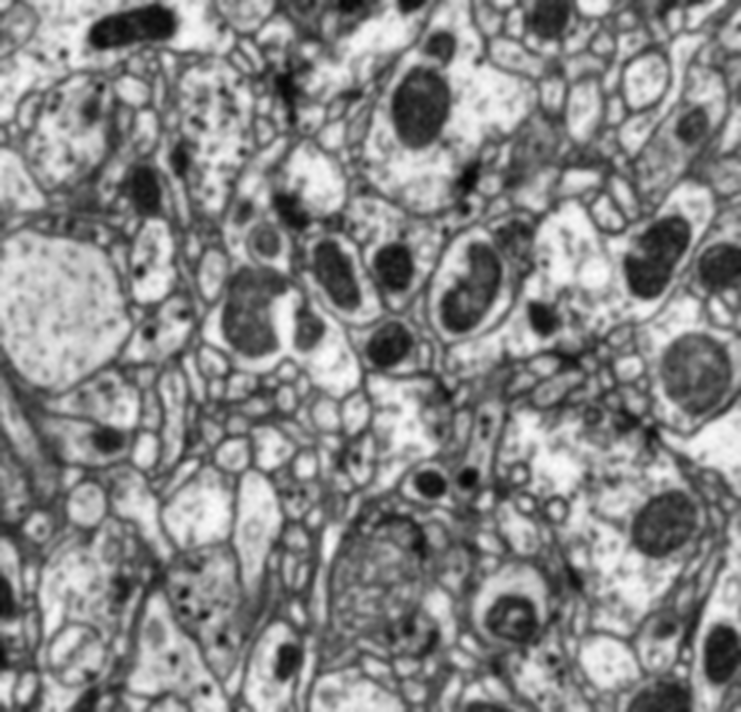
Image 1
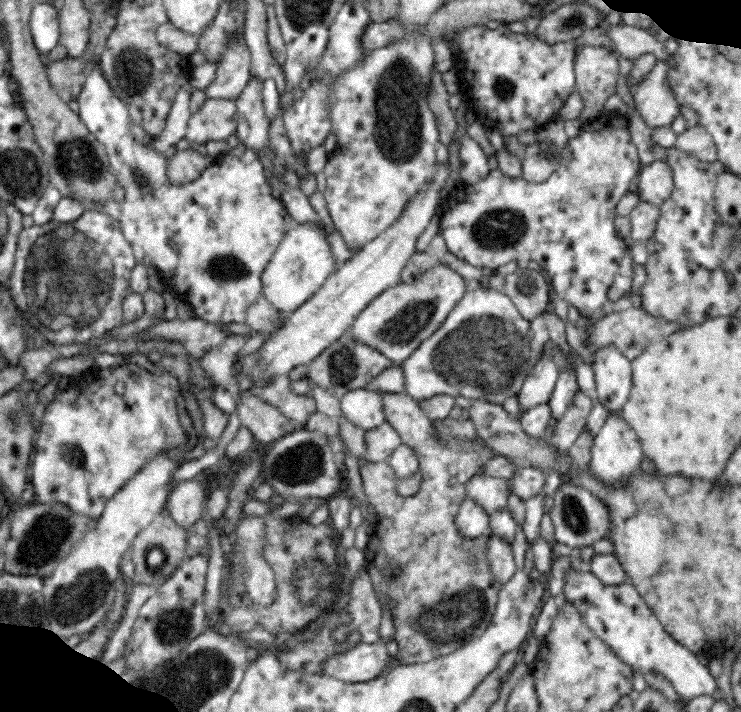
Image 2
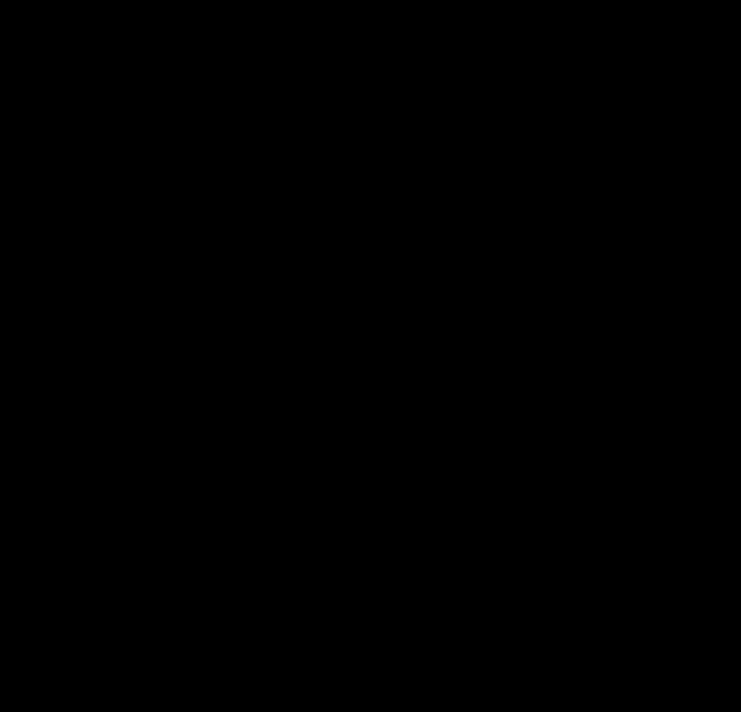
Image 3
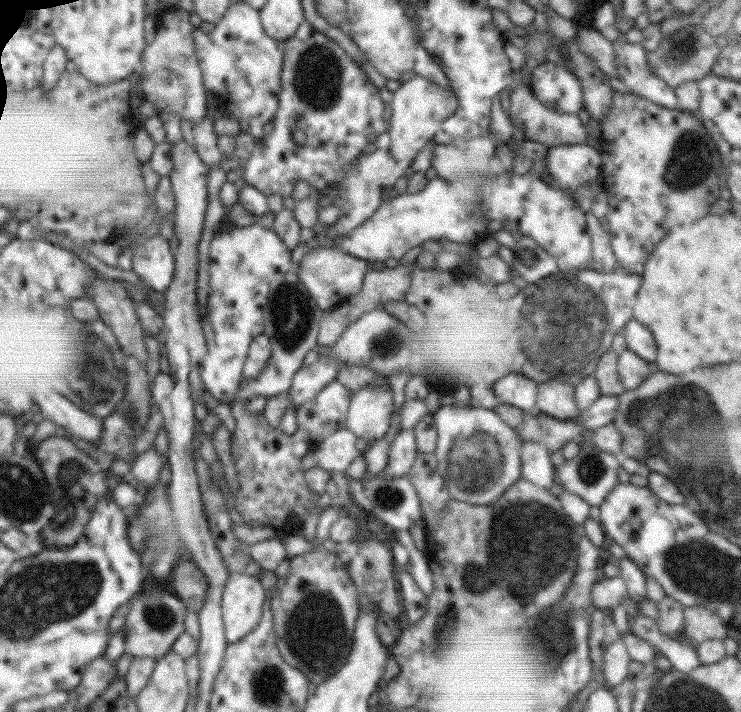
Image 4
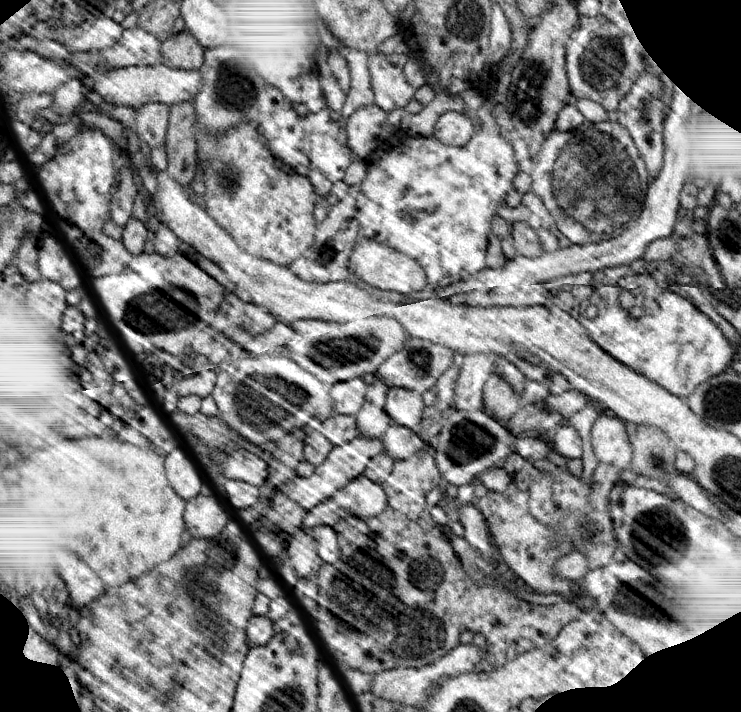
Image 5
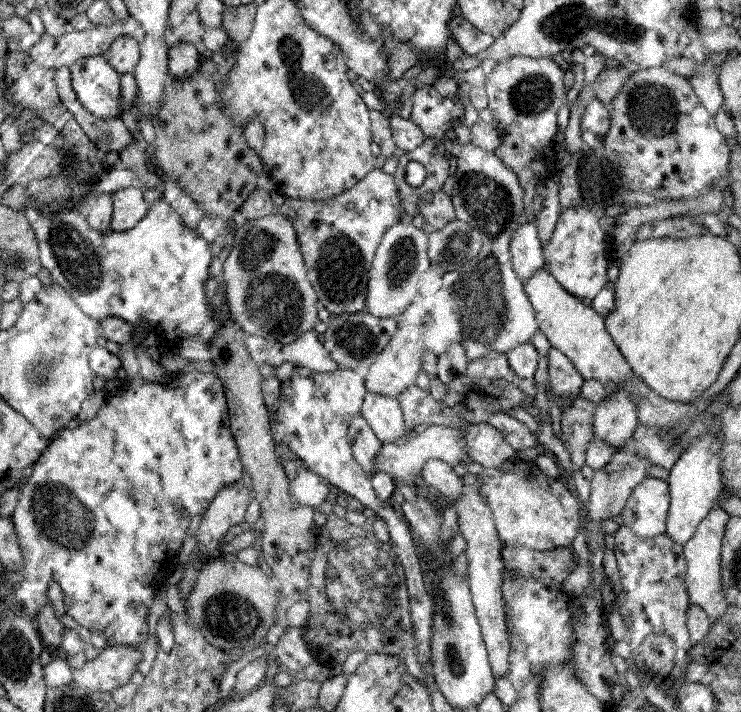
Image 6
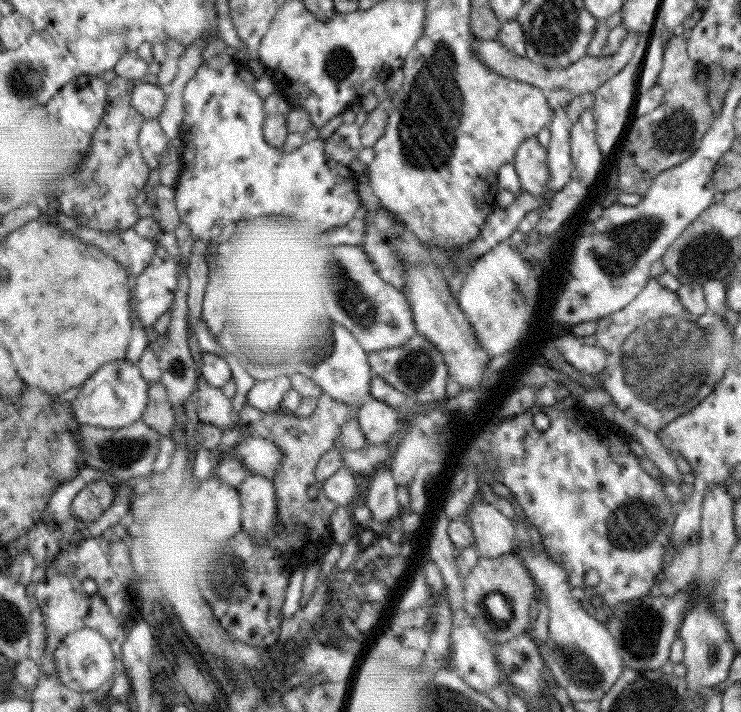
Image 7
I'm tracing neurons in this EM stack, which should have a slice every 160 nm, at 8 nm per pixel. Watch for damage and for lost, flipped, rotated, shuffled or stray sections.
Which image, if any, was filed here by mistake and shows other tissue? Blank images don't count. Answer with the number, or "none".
none

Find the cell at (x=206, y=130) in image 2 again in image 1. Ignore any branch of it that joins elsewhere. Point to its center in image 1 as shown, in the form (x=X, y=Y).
(x=615, y=185)

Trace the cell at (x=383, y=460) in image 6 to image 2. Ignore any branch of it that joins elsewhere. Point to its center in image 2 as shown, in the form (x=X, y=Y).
(x=492, y=494)

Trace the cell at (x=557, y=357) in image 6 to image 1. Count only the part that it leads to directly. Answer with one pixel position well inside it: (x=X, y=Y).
(x=172, y=386)

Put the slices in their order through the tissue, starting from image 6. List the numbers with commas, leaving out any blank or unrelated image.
6, 1, 7, 2, 5, 4

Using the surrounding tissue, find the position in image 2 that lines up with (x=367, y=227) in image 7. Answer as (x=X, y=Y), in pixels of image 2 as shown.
(x=426, y=232)

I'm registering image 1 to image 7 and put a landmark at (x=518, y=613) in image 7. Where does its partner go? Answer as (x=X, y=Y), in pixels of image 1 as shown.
(x=532, y=620)

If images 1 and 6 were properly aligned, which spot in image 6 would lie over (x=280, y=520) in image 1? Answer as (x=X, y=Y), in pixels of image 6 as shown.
(x=460, y=520)

